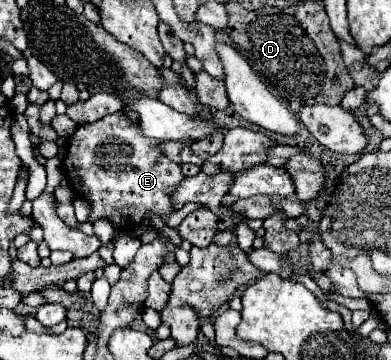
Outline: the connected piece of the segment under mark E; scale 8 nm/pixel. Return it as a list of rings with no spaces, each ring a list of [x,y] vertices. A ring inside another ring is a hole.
[[[124,111],[106,115],[96,123],[78,125],[72,139],[68,141],[68,155],[64,159],[64,173],[68,177],[70,187],[74,187],[76,195],[90,203],[88,223],[96,223],[100,219],[110,221],[116,229],[128,229],[142,223],[146,213],[170,215],[174,211],[172,191],[184,179],[178,163],[172,163],[158,147],[158,141],[148,139],[138,129],[138,123],[130,121]]]

